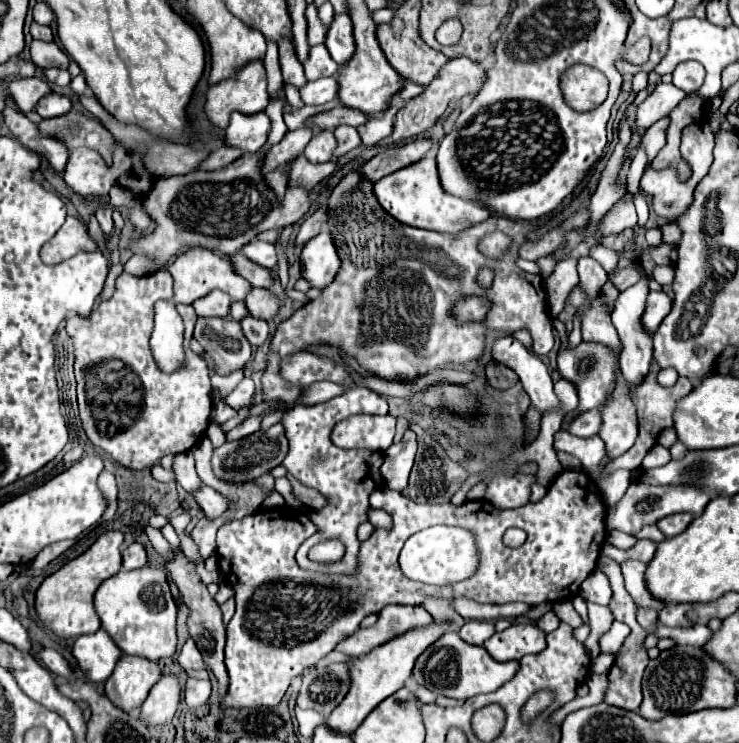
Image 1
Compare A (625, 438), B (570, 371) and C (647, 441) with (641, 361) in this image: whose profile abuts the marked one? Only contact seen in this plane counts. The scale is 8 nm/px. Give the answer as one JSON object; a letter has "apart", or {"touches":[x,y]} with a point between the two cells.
{"A":{"touches":[625,382]},"B":{"touches":[619,359]},"C":{"touches":[643,377]}}

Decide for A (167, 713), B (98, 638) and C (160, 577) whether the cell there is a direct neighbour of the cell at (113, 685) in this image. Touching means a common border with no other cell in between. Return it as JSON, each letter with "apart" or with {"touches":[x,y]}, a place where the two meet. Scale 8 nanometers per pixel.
{"A":{"touches":[149,693]},"B":{"touches":[114,668]},"C":{"touches":[140,655]}}

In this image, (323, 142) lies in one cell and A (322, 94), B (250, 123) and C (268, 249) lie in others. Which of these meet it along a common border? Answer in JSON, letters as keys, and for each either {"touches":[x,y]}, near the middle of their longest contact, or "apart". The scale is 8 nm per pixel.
{"A":"apart","B":"apart","C":"apart"}

